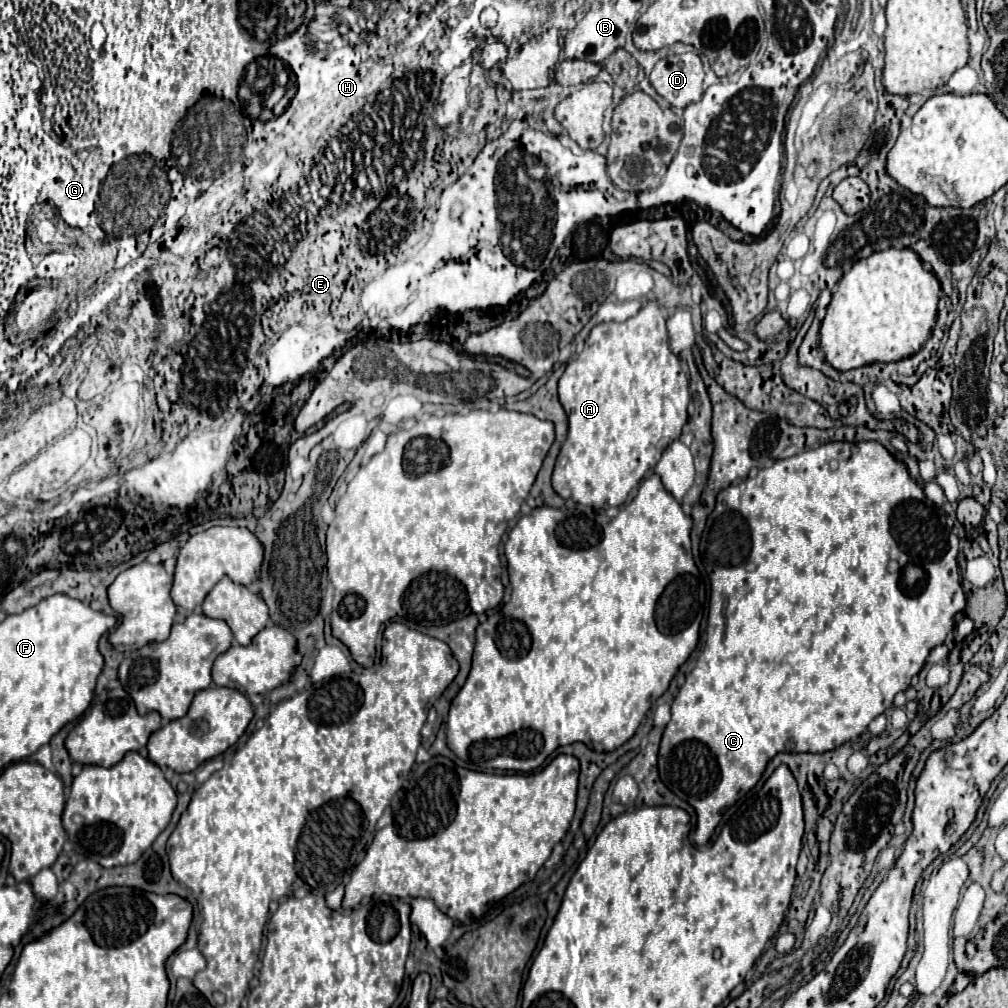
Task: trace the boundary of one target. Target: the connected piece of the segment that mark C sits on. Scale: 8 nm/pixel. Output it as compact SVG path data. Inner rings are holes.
M830 442L830 444L824 444L820 448L814 448L814 450L804 450L792 458L786 458L786 460L778 460L774 466L770 468L764 468L758 472L756 478L746 478L738 484L732 484L728 488L724 488L720 494L718 494L718 502L716 502L716 508L714 512L710 514L708 522L706 522L706 530L702 534L702 562L704 562L704 568L710 576L710 614L712 614L712 622L710 622L710 614L708 614L708 628L706 628L706 648L702 652L702 656L698 658L694 670L688 674L684 686L680 688L678 696L674 698L672 702L672 720L668 722L668 730L664 730L664 736L662 736L662 744L660 744L660 756L658 756L658 770L660 770L660 778L662 782L682 800L686 800L698 814L698 822L696 822L696 832L694 832L694 842L704 846L708 844L708 840L712 838L718 822L722 820L722 810L726 806L732 806L736 800L740 800L742 794L746 794L748 790L752 790L756 786L756 782L760 780L762 772L766 770L766 764L770 758L774 758L778 752L828 752L828 750L834 750L838 746L842 746L844 742L860 736L868 724L884 714L886 710L892 708L892 700L898 692L904 692L912 678L918 676L918 672L922 670L928 654L932 648L944 644L944 638L952 632L954 628L954 616L958 612L964 610L966 606L966 598L964 598L964 592L962 592L962 586L960 586L960 568L958 568L958 542L950 542L950 534L946 530L946 526L942 524L940 520L940 514L938 514L938 508L928 502L928 498L924 496L922 488L910 478L908 474L908 468L904 462L896 460L882 444L878 442L858 442L858 444L848 444L848 442ZM894 560L898 562L900 570L896 574L890 574L888 572L888 562Z

